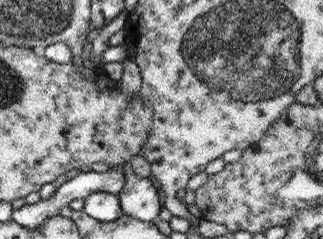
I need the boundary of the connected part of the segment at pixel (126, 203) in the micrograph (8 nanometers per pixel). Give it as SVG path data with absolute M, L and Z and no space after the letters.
M129 162L118 168L124 173L124 186L116 194L121 212L142 222L155 222L160 210L156 188L148 179L134 175Z

